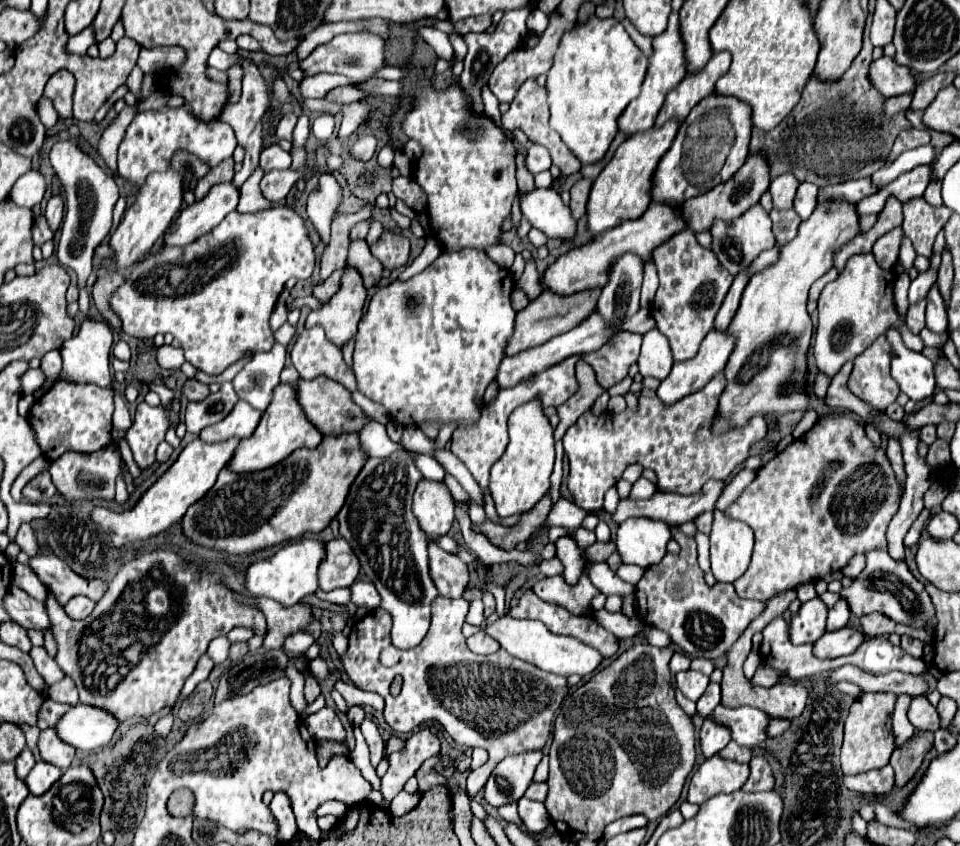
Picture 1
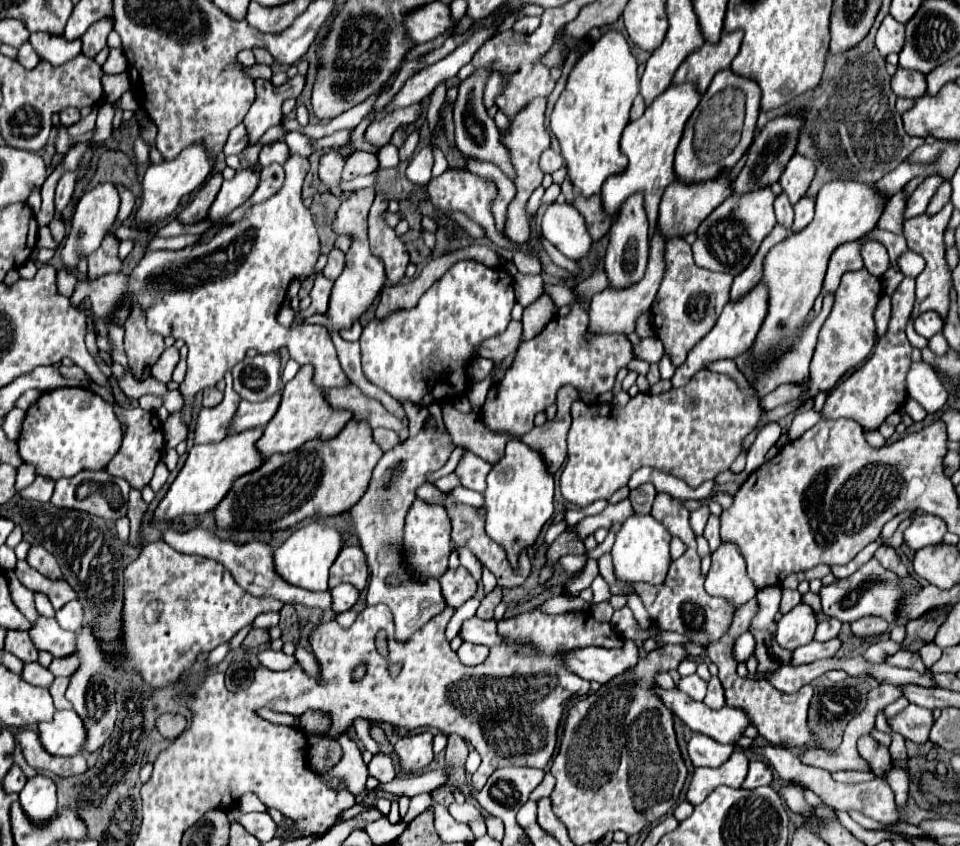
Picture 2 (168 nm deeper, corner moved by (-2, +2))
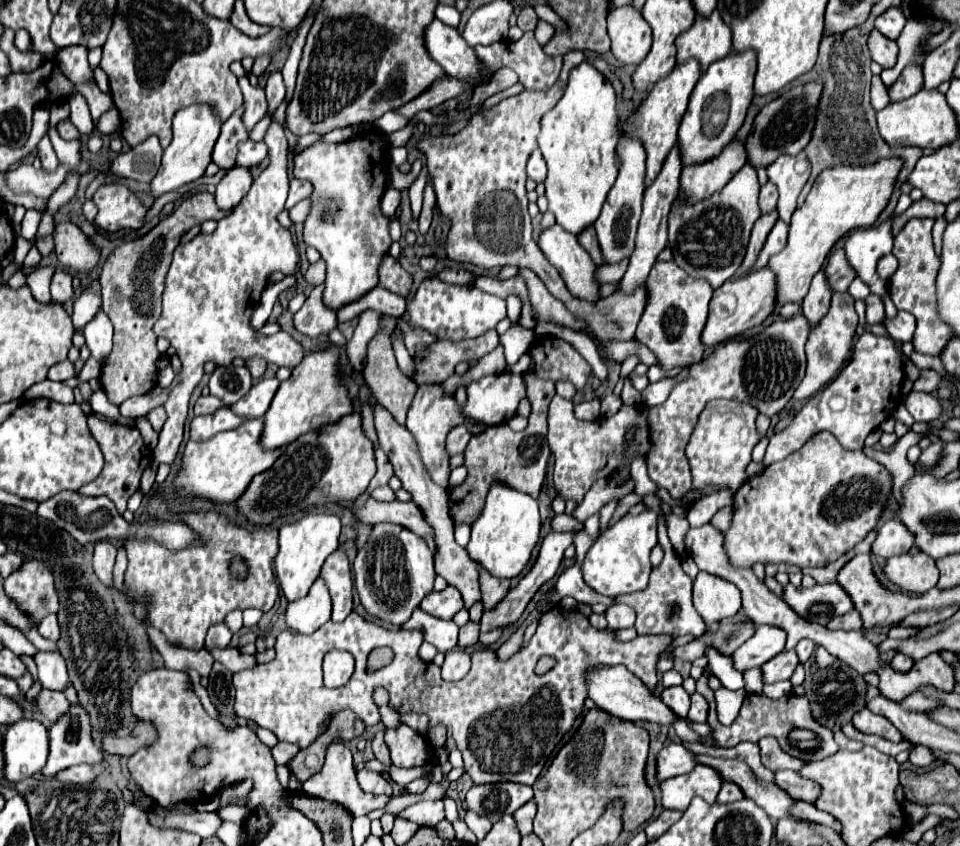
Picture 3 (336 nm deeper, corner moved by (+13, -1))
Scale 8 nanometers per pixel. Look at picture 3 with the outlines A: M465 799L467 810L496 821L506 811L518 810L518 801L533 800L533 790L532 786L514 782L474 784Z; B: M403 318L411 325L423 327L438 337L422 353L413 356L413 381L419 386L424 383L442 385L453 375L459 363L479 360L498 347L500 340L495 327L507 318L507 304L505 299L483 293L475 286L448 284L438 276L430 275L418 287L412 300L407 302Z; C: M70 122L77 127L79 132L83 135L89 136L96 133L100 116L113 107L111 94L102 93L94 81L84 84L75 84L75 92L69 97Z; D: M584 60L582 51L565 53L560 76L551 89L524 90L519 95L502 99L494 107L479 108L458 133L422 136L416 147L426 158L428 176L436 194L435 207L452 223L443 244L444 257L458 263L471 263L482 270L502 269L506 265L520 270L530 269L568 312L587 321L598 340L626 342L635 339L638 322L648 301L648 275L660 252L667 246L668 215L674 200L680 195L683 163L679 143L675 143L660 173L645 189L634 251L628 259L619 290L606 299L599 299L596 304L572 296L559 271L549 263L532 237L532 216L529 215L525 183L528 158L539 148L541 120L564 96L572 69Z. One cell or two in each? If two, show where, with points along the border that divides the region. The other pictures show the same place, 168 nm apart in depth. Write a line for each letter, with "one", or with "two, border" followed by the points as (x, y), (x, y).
A: one
B: two, border (494, 329), (489, 328), (473, 338), (457, 341), (449, 339), (438, 340)
C: two, border (74, 93), (79, 94), (85, 101), (92, 126), (95, 130)
D: two, border (645, 284), (641, 284), (631, 292), (617, 291)

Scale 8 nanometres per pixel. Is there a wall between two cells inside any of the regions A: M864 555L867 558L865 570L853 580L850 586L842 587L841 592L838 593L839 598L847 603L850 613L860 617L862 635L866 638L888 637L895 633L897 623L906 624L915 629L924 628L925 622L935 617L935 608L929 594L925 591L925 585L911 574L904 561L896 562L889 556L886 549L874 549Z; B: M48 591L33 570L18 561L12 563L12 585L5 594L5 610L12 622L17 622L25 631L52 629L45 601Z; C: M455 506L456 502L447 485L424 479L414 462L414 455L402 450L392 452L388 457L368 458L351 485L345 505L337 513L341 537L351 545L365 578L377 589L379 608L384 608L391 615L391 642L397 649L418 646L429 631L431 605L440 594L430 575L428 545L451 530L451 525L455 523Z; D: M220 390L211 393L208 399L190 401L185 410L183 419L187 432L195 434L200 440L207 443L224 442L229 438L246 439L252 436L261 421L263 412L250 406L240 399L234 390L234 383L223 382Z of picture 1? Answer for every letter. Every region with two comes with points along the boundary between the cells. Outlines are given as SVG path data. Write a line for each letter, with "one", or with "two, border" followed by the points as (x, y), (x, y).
A: two, border (859, 616), (872, 611), (879, 611), (897, 622)
B: two, border (12, 585), (17, 585), (27, 594), (44, 603)
C: two, border (424, 479), (414, 489), (411, 510), (418, 527), (429, 543)
D: two, border (240, 399), (219, 421), (205, 427), (198, 437)

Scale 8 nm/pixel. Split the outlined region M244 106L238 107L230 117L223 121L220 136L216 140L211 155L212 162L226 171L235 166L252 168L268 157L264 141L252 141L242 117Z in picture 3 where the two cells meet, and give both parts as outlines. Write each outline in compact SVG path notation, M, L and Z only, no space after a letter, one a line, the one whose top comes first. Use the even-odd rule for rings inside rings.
M244 106L238 107L226 121L223 121L220 136L211 155L212 162L220 169L228 171L236 166L238 144L249 138L249 130L246 130L242 121L244 110Z
M247 141L241 142L237 147L236 166L252 168L258 165L264 158L268 157L267 145L264 141Z

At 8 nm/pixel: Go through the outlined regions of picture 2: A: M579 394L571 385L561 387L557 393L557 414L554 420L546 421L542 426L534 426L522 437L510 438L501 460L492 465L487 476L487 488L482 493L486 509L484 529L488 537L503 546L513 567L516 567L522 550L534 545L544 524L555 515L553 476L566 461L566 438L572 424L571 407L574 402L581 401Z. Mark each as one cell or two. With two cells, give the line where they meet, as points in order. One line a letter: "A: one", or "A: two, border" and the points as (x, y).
A: two, border (520, 437), (521, 440), (538, 451), (546, 466), (553, 473)

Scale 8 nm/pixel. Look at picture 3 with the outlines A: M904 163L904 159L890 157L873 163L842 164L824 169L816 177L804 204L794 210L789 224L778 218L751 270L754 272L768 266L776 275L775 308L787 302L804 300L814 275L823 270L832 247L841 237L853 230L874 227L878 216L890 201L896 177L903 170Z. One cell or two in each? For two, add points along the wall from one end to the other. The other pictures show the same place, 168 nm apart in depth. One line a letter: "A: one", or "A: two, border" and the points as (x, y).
A: two, border (789, 224), (784, 246), (768, 260), (767, 265)

